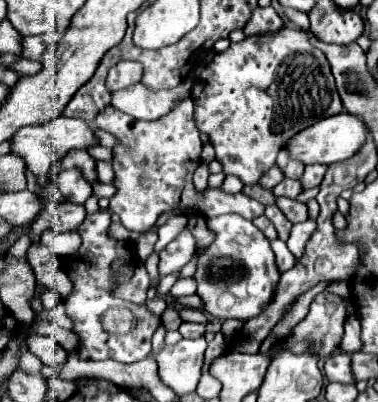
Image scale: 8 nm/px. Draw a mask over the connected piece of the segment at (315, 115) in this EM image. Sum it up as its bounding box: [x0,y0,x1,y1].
[192,26,344,184]

